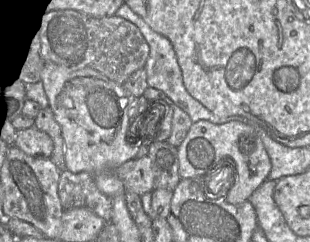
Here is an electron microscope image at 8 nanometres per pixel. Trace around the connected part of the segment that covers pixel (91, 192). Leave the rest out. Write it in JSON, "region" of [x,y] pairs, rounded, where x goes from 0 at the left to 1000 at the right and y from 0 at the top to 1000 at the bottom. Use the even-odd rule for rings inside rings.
{"region":[[[200,707],[187,756],[187,810],[206,868],[281,860],[345,921],[361,897],[361,831],[306,764],[281,711]]]}

